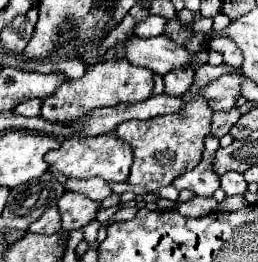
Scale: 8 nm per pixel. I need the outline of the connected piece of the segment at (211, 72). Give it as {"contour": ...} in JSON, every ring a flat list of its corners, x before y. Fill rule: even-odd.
{"contour":[[206,64,202,66,196,76,194,76,194,82,198,86,204,86,208,80,214,80,214,78,220,78,224,74,242,74,240,68,232,68,232,66,226,66,226,64,220,64,220,66,212,66,212,64]]}

